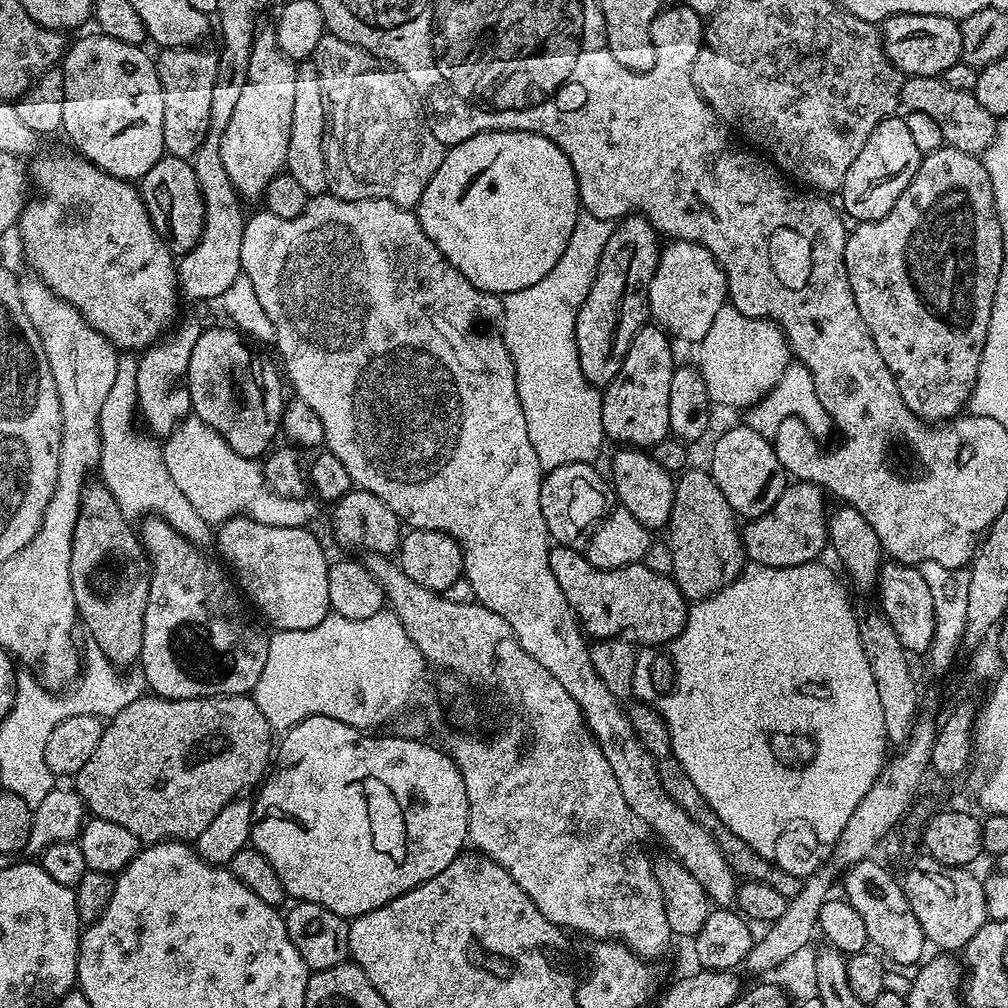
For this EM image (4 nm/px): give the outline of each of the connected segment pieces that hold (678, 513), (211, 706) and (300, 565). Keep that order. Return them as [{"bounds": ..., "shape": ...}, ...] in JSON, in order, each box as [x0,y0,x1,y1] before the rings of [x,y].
[{"bounds":[666,468,746,600],"shape":[[[688,468],[677,477],[674,507],[666,526],[674,563],[671,576],[686,600],[712,596],[743,571],[746,557],[738,517],[709,471]]]},{"bounds":[74,694,274,842],"shape":[[[141,694],[105,723],[102,742],[98,742],[86,766],[75,774],[74,790],[95,819],[118,822],[142,842],[194,842],[214,822],[222,806],[243,797],[247,788],[255,789],[265,779],[274,760],[272,739],[270,722],[266,722],[251,695],[167,700],[155,694]]]},{"bounds":[214,514,330,632],"shape":[[[239,514],[219,525],[214,536],[215,546],[220,547],[219,559],[230,569],[239,591],[250,604],[252,599],[251,607],[260,611],[273,629],[282,632],[310,630],[330,615],[330,560],[324,557],[319,538],[308,531],[307,527],[270,526]]]}]

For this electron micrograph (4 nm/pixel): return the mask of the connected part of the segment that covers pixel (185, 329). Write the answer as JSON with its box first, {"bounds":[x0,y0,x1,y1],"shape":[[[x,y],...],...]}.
{"bounds":[138,324,202,438],"shape":[[[182,324],[171,334],[157,340],[138,360],[138,416],[143,427],[145,429],[148,427],[147,431],[156,438],[169,437],[192,412],[192,399],[188,389],[188,367],[190,366],[190,354],[194,350],[194,342],[198,342],[202,328],[201,325],[196,324]]]}

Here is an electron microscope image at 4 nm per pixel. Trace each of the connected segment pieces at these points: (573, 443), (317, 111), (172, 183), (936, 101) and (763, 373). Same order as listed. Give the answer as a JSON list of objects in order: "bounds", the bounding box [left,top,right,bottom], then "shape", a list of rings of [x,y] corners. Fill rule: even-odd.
[{"bounds":[502,211,614,472],"shape":[[[583,211],[575,223],[574,233],[567,242],[566,250],[555,263],[554,269],[526,290],[507,293],[502,300],[504,345],[516,371],[516,389],[522,414],[526,414],[526,430],[530,444],[534,447],[534,454],[538,457],[541,469],[546,472],[562,465],[595,461],[602,442],[605,443],[606,440],[602,426],[603,393],[595,385],[591,385],[582,374],[581,363],[578,362],[576,324],[578,310],[585,301],[590,286],[593,285],[602,250],[609,242],[614,228],[613,221],[595,218],[594,215]]]},{"bounds":[286,59,328,197],"shape":[[[315,59],[301,60],[296,64],[294,115],[291,122],[286,171],[302,185],[302,190],[306,190],[309,197],[323,196],[328,192],[328,167],[324,157],[328,111],[324,105],[322,78],[318,78],[318,66]]]},{"bounds":[138,154,204,254],"shape":[[[165,154],[150,166],[148,173],[138,181],[138,187],[150,222],[171,252],[183,254],[192,249],[199,242],[204,225],[202,190],[192,169],[192,161]]]},{"bounds":[900,76,997,154],"shape":[[[939,76],[907,77],[900,91],[900,108],[905,113],[917,112],[934,118],[942,130],[944,143],[949,148],[982,154],[996,137],[997,117],[978,106],[978,98],[973,93],[953,90]]]},{"bounds":[698,303,790,410],"shape":[[[724,303],[714,314],[714,322],[710,322],[710,330],[706,338],[698,342],[700,348],[700,361],[698,367],[702,378],[706,382],[708,399],[713,405],[725,404],[728,408],[741,408],[747,410],[758,403],[767,392],[776,384],[785,379],[784,371],[788,368],[790,361],[790,349],[788,339],[784,331],[771,320],[759,320],[744,316],[738,309],[732,307],[731,303]]]}]

